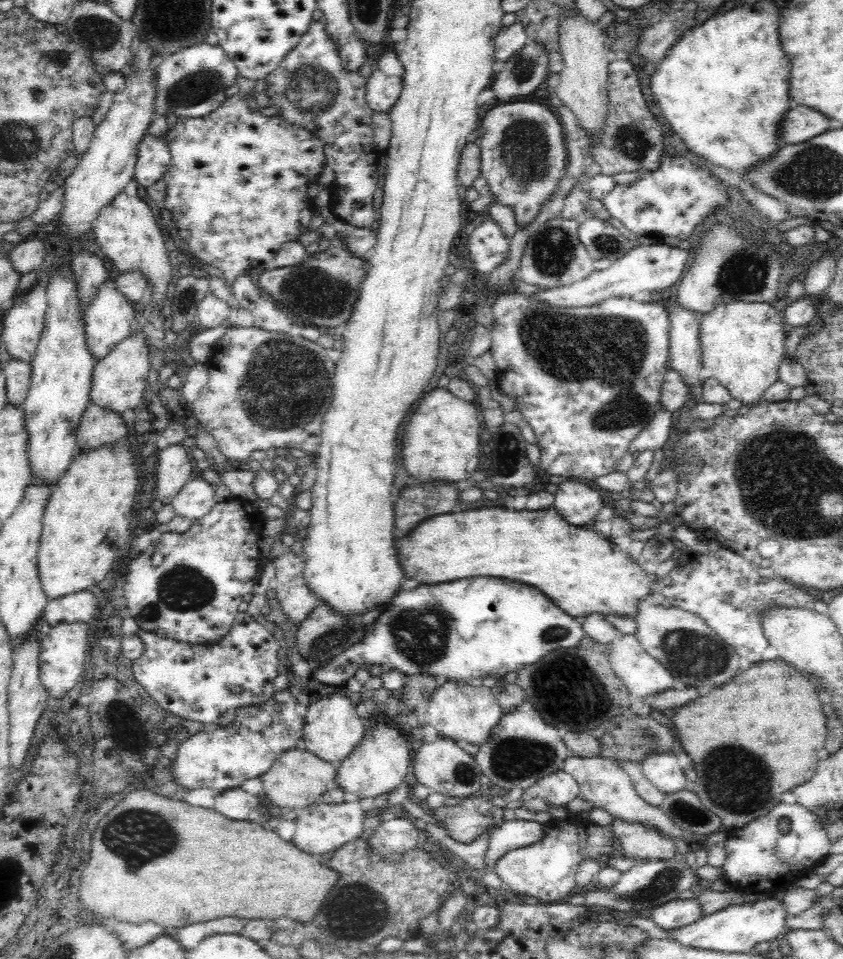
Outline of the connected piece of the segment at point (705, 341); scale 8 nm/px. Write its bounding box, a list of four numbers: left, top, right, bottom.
[699,301,785,406]

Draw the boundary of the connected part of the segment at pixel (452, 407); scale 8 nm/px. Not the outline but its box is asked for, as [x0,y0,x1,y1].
[402,388,484,482]

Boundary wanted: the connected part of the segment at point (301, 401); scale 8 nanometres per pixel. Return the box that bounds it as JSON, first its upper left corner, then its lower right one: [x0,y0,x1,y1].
[192,325,335,466]

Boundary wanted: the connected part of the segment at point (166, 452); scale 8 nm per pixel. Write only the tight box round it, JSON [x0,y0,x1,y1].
[156,445,194,505]

